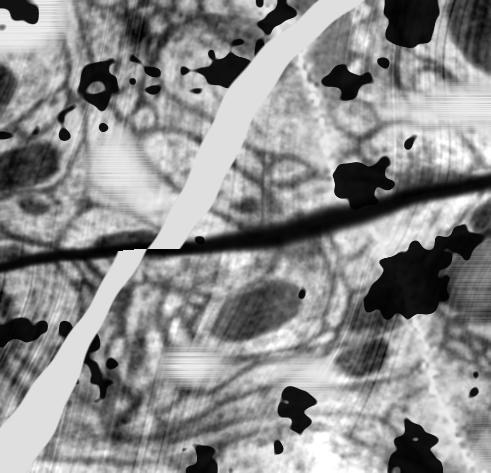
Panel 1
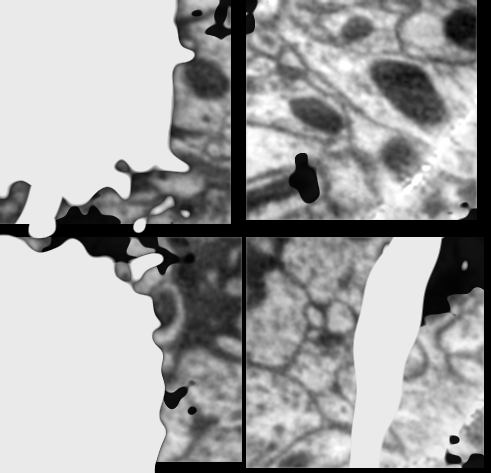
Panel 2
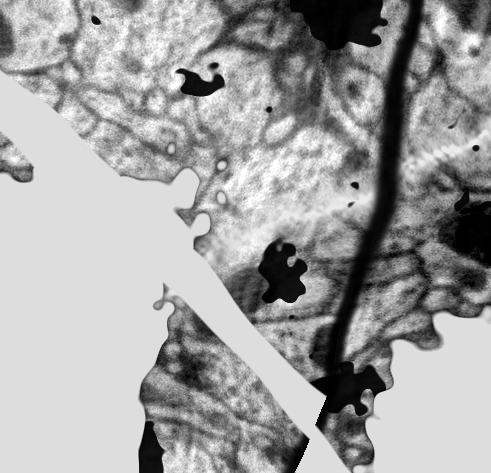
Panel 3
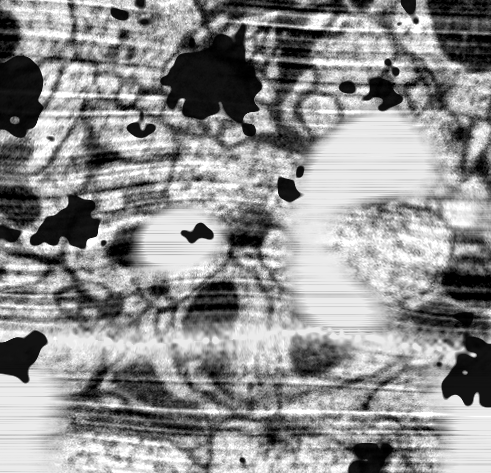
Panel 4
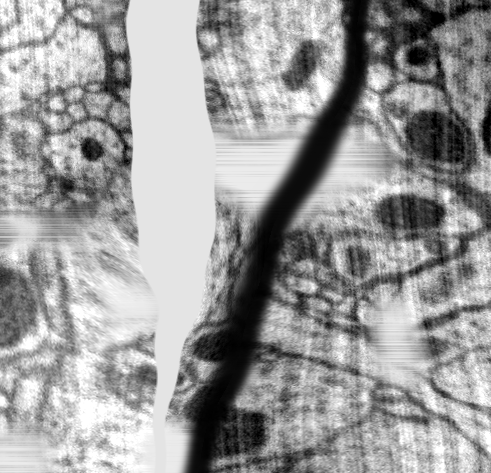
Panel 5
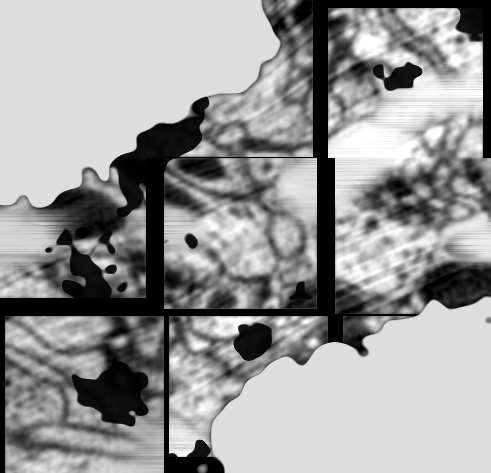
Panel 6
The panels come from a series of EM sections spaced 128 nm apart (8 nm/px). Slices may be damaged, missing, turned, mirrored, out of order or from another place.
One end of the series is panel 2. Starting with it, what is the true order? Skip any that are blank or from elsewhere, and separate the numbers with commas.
2, 3, 4, 1, 6, 5

